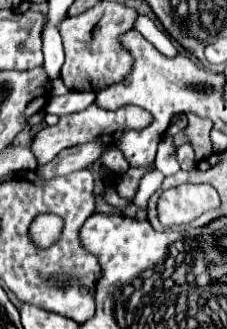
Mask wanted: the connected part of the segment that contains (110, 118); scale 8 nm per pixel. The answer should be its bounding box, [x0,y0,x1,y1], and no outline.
[32,104,152,166]

